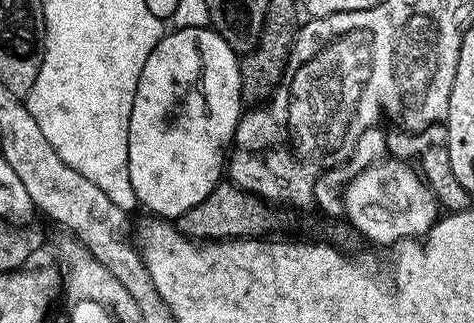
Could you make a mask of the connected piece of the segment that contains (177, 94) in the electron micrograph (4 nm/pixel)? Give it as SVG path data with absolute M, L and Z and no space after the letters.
M175 29L168 32L153 47L153 55L145 59L145 67L141 71L141 79L137 83L137 95L133 99L133 111L129 119L129 179L133 179L133 191L136 202L159 219L178 219L182 213L189 211L189 207L197 207L209 191L220 184L225 173L225 162L229 157L229 150L235 140L235 128L239 125L239 119L244 112L245 102L241 91L241 75L239 74L239 57L231 50L229 43L221 39L221 35L214 29Z

